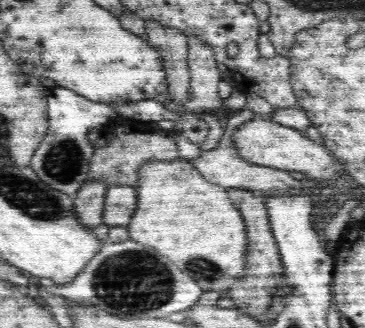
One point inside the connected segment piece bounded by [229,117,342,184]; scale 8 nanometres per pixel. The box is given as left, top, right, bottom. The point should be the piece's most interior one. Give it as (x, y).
(262, 141)

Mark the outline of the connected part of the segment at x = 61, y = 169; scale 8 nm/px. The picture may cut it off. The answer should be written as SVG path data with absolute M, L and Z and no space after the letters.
M60 86L50 89L50 94L47 96L47 107L49 116L48 132L42 139L40 146L34 151L30 166L38 175L39 180L46 186L54 191L64 193L64 195L67 195L74 201L77 193L80 191L80 187L85 186L89 180L88 169L90 159L92 158L93 146L86 136L88 136L92 128L103 130L103 126L108 124L118 114L110 108L109 103L88 100L76 92Z

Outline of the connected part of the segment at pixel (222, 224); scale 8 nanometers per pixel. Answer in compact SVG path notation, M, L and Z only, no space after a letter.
M177 159L145 161L137 169L137 208L129 222L130 239L153 248L166 256L184 274L201 285L202 290L215 290L223 294L234 278L240 277L245 264L245 225L240 212L229 200L227 188L208 181L190 161Z

